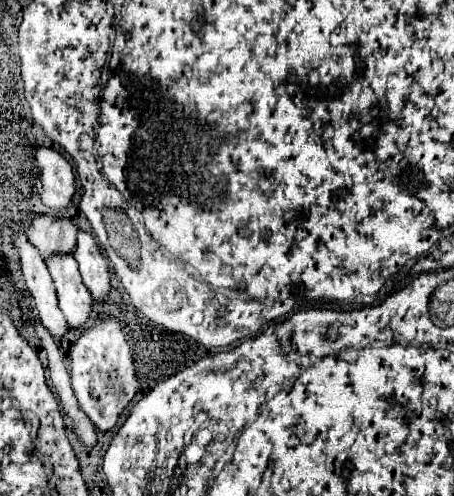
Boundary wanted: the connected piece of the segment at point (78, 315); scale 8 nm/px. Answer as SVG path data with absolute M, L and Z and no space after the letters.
M71 253L47 255L45 265L53 277L59 309L63 311L69 327L85 327L91 311L91 293L81 281L77 261Z

